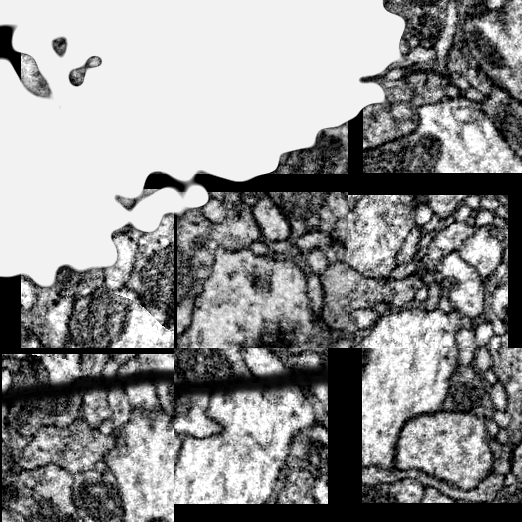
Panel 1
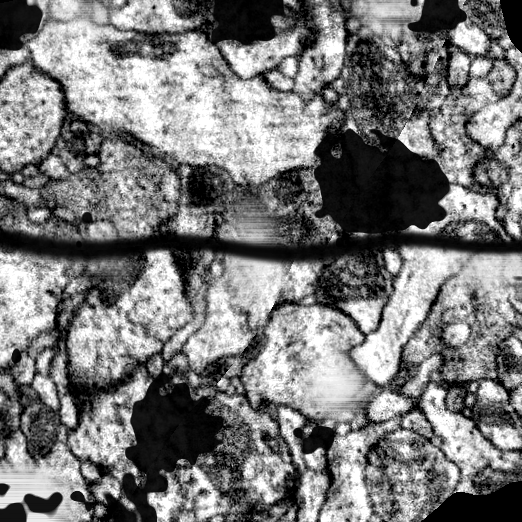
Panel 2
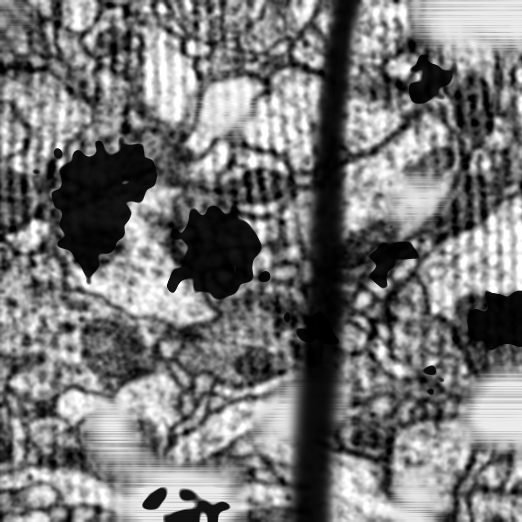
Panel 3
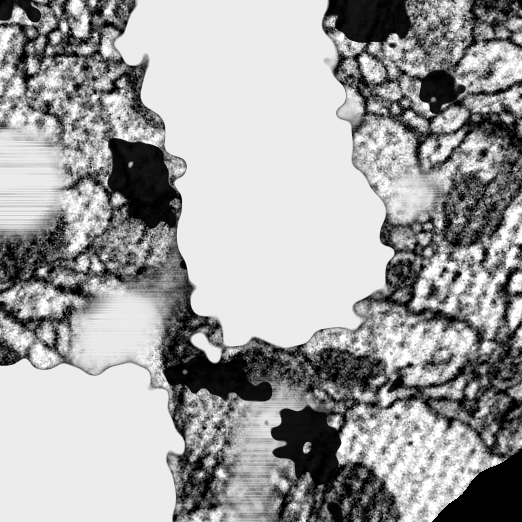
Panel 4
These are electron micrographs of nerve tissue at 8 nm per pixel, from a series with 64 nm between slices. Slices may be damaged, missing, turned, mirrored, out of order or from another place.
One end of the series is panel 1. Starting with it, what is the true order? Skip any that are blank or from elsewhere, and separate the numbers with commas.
1, 3, 4, 2

